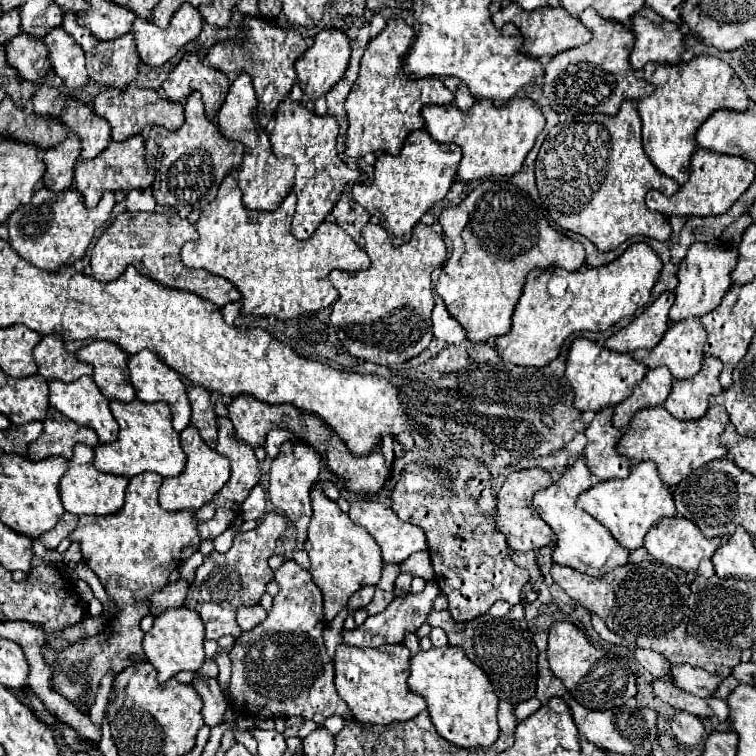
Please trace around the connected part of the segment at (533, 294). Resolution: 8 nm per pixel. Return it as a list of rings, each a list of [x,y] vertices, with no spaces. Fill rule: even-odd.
[[[631,245],[619,259],[609,265],[583,271],[539,269],[527,275],[523,295],[513,313],[509,335],[497,337],[495,347],[505,363],[523,367],[545,367],[557,359],[563,341],[579,331],[605,331],[619,319],[633,315],[649,299],[653,285],[661,273],[661,259],[645,245]]]

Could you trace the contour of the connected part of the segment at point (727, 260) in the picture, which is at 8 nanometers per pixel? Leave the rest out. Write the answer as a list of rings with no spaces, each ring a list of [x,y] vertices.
[[[693,243],[677,273],[679,285],[675,289],[675,303],[669,311],[669,319],[671,321],[681,321],[687,317],[699,319],[707,315],[711,309],[715,309],[721,303],[723,295],[733,285],[731,273],[737,265],[737,259],[739,259],[739,251],[725,247],[721,243]]]

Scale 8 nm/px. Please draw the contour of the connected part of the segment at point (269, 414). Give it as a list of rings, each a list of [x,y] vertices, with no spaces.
[[[237,397],[229,403],[229,419],[237,431],[237,435],[241,437],[241,441],[245,441],[251,447],[263,447],[265,445],[265,437],[271,429],[287,429],[291,433],[295,433],[301,441],[309,443],[327,463],[327,467],[343,479],[345,489],[351,493],[361,493],[361,495],[375,495],[387,481],[389,477],[389,469],[385,467],[385,459],[381,451],[373,451],[367,457],[353,457],[345,443],[325,425],[321,423],[319,417],[309,415],[293,405],[269,405],[269,403],[261,403],[255,397]]]

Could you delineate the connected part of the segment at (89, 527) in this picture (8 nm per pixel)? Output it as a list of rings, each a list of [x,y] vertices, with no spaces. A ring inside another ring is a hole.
[[[143,473],[129,479],[125,505],[121,507],[119,513],[107,517],[83,515],[79,517],[77,529],[69,535],[71,543],[79,543],[85,565],[99,577],[107,595],[117,603],[119,611],[117,611],[117,619],[111,621],[111,627],[105,631],[105,635],[95,635],[85,643],[73,643],[63,651],[55,651],[43,645],[41,653],[49,665],[57,663],[61,667],[69,667],[81,659],[91,661],[89,679],[93,687],[89,689],[87,695],[89,705],[93,705],[99,681],[109,669],[113,669],[115,675],[121,673],[125,667],[131,665],[129,661],[131,655],[139,655],[145,661],[141,647],[143,631],[139,629],[139,621],[145,615],[149,615],[149,607],[145,605],[145,599],[153,591],[161,591],[169,583],[169,573],[179,567],[181,549],[197,547],[201,543],[194,517],[195,511],[169,512],[161,509],[157,501],[157,491],[161,487],[161,481],[163,477],[157,473]]]

